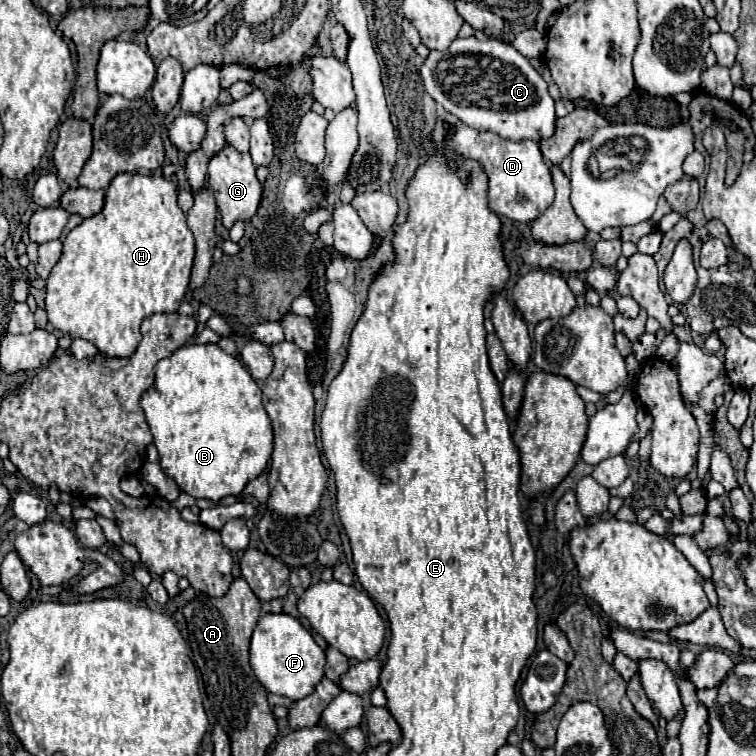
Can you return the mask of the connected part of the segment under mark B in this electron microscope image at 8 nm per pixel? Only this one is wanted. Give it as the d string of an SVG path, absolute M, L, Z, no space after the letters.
M187 344L187 346L181 346L175 354L171 354L169 358L163 358L157 362L155 366L155 384L141 396L141 408L145 410L145 418L147 418L147 424L151 428L151 434L153 434L153 444L159 452L159 466L161 470L171 476L177 486L191 494L193 498L205 498L205 500L213 500L213 502L219 502L223 496L239 496L241 490L247 486L247 482L255 480L267 466L269 458L271 458L271 452L273 452L273 426L271 426L271 420L263 408L263 402L261 402L261 390L257 386L257 380L243 368L243 364L225 354L217 344Z

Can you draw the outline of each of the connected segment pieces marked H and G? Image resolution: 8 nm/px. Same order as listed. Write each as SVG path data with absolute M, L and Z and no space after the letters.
M117 174L105 192L103 210L83 220L63 240L63 256L47 280L47 318L63 334L93 342L101 354L127 358L139 344L139 326L147 316L179 308L189 286L193 254L195 240L177 206L177 186L163 176Z
M225 146L219 154L215 154L215 158L209 162L209 182L207 182L209 190L215 196L219 214L221 214L221 224L225 228L231 228L237 220L251 220L253 214L259 208L261 202L261 184L255 176L255 166L251 162L249 154L241 154L237 152L233 146Z

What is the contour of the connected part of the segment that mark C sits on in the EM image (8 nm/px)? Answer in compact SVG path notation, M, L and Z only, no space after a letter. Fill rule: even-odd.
M475 36L455 38L447 50L429 52L421 68L421 78L427 92L433 92L431 98L435 102L439 102L447 112L455 114L463 124L475 130L487 130L513 142L541 142L545 138L551 138L555 132L555 102L547 92L547 82L539 76L539 72L529 64L525 56L521 56L511 44L505 44L497 38L483 42ZM477 88L499 90L499 106L475 106L475 102L479 100L479 96L475 94Z

